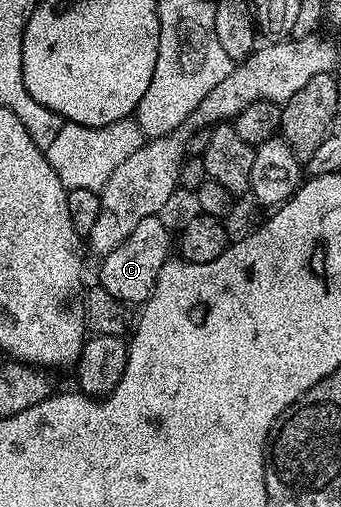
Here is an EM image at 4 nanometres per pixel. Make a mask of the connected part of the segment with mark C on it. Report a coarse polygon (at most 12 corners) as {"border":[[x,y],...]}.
{"border":[[164,217],[139,220],[100,259],[100,289],[148,300],[171,256]]}

